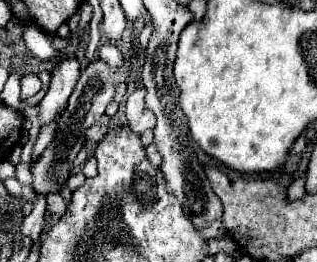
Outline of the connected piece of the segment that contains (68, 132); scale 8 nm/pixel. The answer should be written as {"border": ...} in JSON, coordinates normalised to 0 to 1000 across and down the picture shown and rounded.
{"border":[[[306,225],[300,240],[287,240],[249,294],[249,317],[218,378],[211,416],[192,431],[186,462],[180,462],[180,508],[174,531],[161,538],[161,553],[136,576],[136,592],[104,622],[104,729],[123,744],[155,744],[155,737],[180,737],[205,691],[218,683],[218,653],[224,653],[224,622],[243,599],[243,584],[256,576],[262,546],[268,546],[268,508],[281,485],[306,477],[319,439],[331,431],[338,401],[356,385],[363,363],[363,309],[369,294],[344,271],[344,256]]]}

